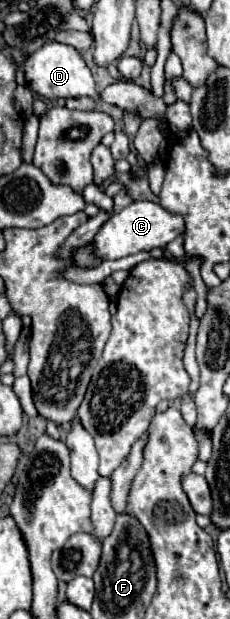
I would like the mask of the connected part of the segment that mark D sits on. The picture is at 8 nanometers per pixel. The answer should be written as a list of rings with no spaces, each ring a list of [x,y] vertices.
[[[46,42],[24,62],[24,74],[28,88],[44,98],[76,98],[76,96],[94,96],[96,84],[94,76],[74,46],[62,42]]]

